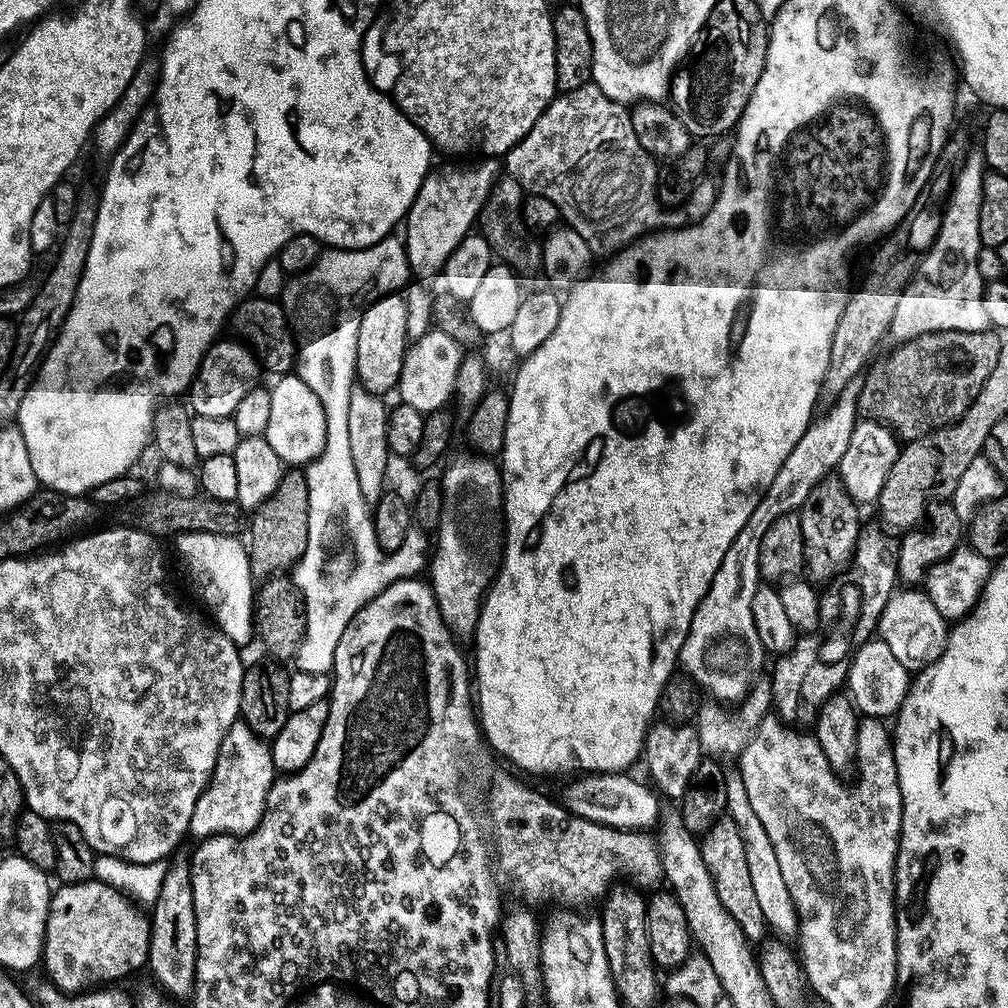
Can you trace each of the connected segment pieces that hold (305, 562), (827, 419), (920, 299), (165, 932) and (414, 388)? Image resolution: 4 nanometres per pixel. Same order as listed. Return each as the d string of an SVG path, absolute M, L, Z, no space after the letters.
M390 235L385 240L370 245L369 248L321 251L315 266L307 272L293 275L285 283L284 291L278 297L284 306L284 313L288 315L292 335L296 337L298 359L294 365L295 371L302 382L306 382L318 396L326 418L324 449L316 460L306 465L304 472L310 502L310 530L306 538L306 550L294 566L296 586L304 596L304 640L298 646L294 657L295 667L302 672L310 674L332 672L334 650L338 650L338 638L342 638L342 630L350 626L354 614L358 614L362 606L371 602L394 579L393 573L388 573L388 564L384 561L387 560L386 553L378 546L378 538L374 534L372 508L363 500L353 459L350 456L349 405L351 390L356 380L360 313L376 297L399 293L409 280L410 269L408 256L404 252L404 241L395 235Z
M849 386L831 401L828 413L824 417L815 419L808 425L808 432L798 438L798 446L790 450L790 458L782 462L782 470L774 474L774 482L762 494L758 506L754 506L754 514L746 518L746 526L738 530L738 538L730 542L730 550L726 550L726 558L722 558L722 566L718 566L718 574L714 574L714 582L710 582L710 590L702 598L700 605L694 610L694 618L690 622L688 636L684 639L684 645L680 647L678 657L679 667L683 675L696 684L697 688L707 691L713 696L713 701L724 706L735 706L741 700L748 697L748 691L761 679L764 668L764 658L766 651L758 636L754 626L754 615L751 609L756 589L762 584L760 567L758 566L758 554L762 550L762 538L766 538L766 530L774 526L782 514L791 512L799 513L800 507L806 502L810 490L818 486L818 482L823 480L833 470L839 469L842 462L842 454L846 454L846 446L850 446L850 434L854 434L858 423L858 392L855 387Z
M973 150L964 160L960 172L955 173L952 191L940 213L940 229L934 238L931 248L920 258L912 281L902 294L902 302L898 302L898 310L894 313L894 322L890 329L893 341L913 340L927 332L987 332L990 325L986 306L984 305L984 289L986 282L982 274L978 274L978 254L981 250L978 234L978 214L982 210L982 182L986 165L983 155Z
M173 859L168 864L166 878L162 878L162 890L158 890L156 903L150 908L150 950L147 971L152 971L155 983L169 997L193 995L196 986L196 915L194 914L194 890L192 889L192 865L187 859Z
M435 327L423 334L422 338L409 343L398 385L399 403L414 406L414 410L425 414L441 411L447 405L444 403L453 399L458 370L465 355L465 349L458 341Z

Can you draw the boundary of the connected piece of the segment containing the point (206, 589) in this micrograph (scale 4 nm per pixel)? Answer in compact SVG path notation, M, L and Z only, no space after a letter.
M184 530L181 532L184 533L176 540L176 552L180 555L185 570L188 571L188 580L192 583L193 590L204 599L204 604L208 607L207 615L211 623L215 624L221 632L226 634L226 638L230 638L237 646L244 646L244 643L250 638L253 639L254 636L254 609L258 603L254 595L254 577L250 570L245 541L227 536L227 531L224 530L215 532Z

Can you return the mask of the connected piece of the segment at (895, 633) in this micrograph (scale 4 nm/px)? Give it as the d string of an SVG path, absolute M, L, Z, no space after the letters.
M897 590L886 602L878 625L879 639L890 646L894 658L906 666L909 673L915 674L921 668L934 663L942 654L948 641L949 625L942 618L938 606L930 602L928 593L923 590Z

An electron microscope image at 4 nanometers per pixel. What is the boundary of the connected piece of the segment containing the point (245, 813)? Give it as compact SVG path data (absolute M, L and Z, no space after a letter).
M237 722L226 730L218 750L216 765L208 785L202 790L190 818L189 833L196 838L210 836L235 836L243 838L258 826L268 801L268 791L278 773L272 761L269 741L263 740L250 726Z

